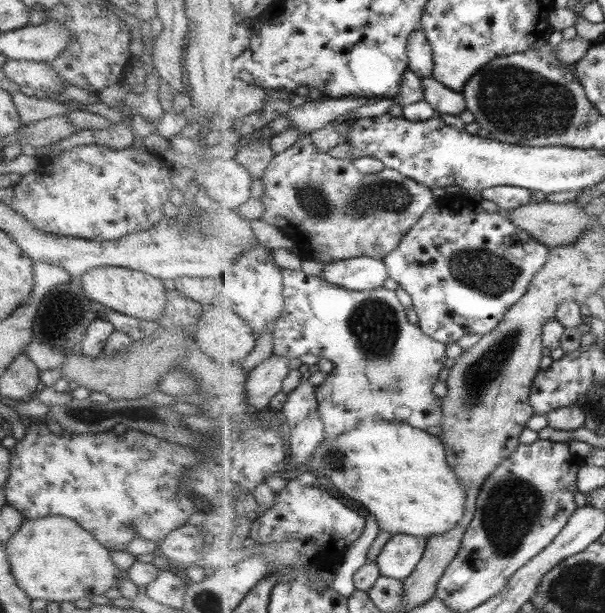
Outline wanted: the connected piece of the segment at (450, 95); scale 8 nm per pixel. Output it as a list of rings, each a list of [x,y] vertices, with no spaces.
[[[423,78],[425,85],[426,101],[439,111],[439,115],[460,116],[468,109],[466,96],[463,92],[450,89],[444,82],[437,78]]]

